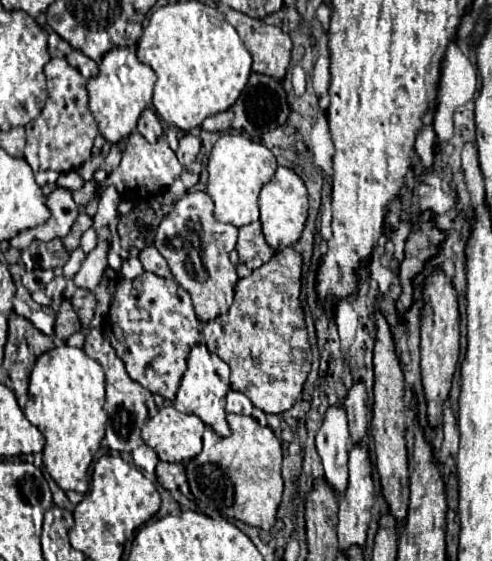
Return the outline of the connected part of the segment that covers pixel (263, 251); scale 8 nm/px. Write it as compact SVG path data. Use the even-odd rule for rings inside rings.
M249 223L239 229L239 239L237 239L237 253L241 263L247 265L247 269L259 269L263 263L267 263L273 257L273 249L267 245L263 233L261 233L261 223Z

